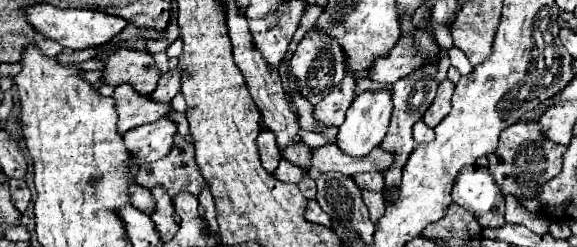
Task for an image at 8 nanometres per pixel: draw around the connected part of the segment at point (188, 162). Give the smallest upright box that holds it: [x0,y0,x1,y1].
[136,134,206,196]

